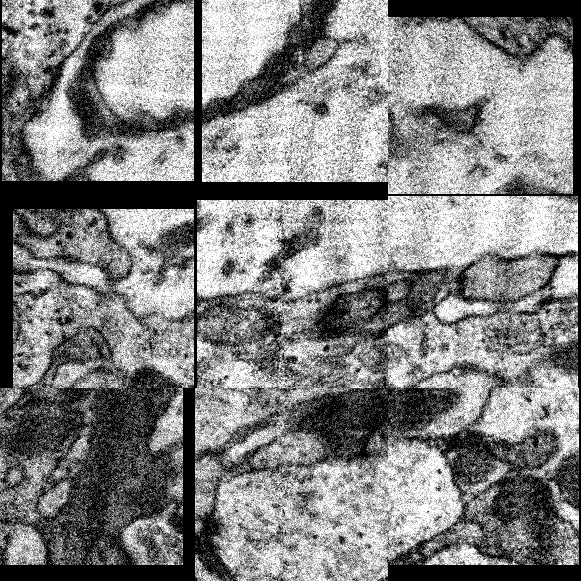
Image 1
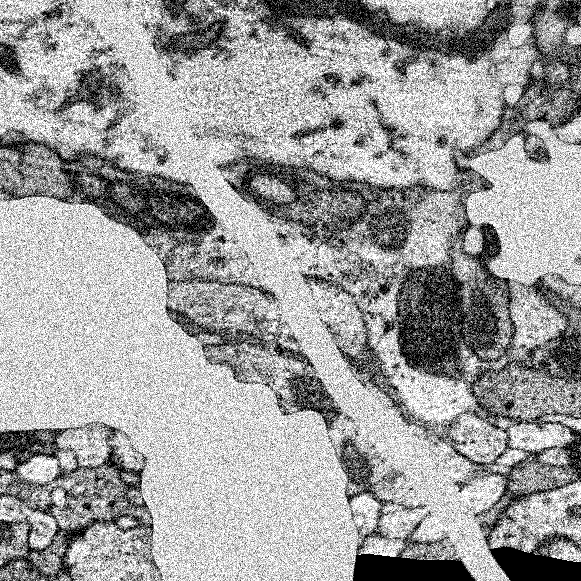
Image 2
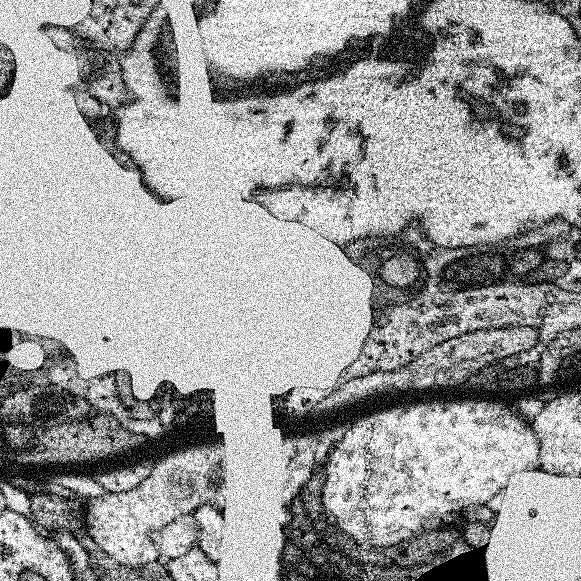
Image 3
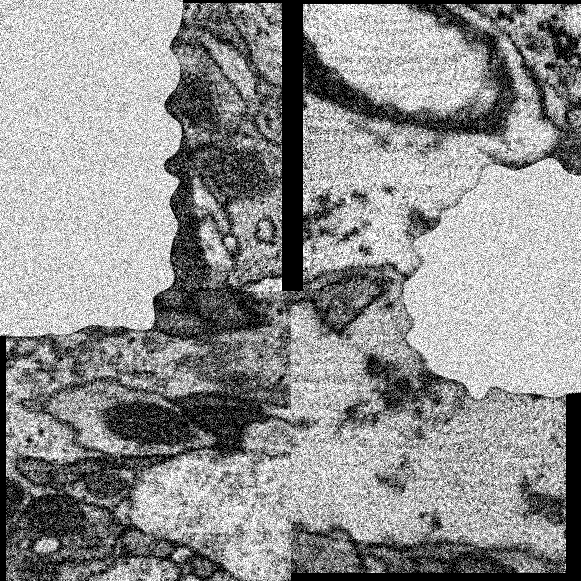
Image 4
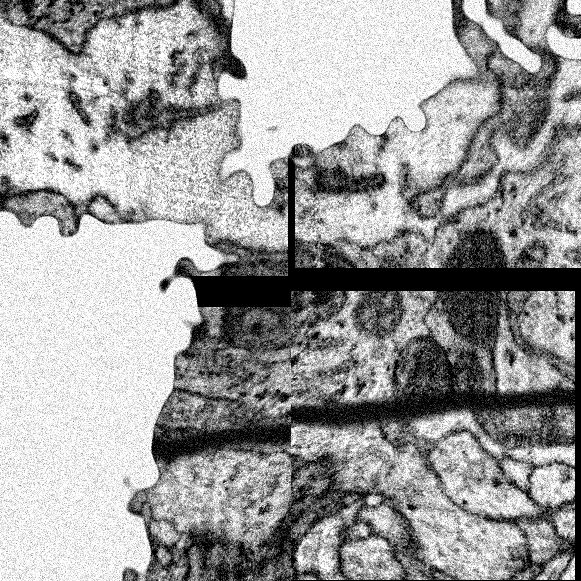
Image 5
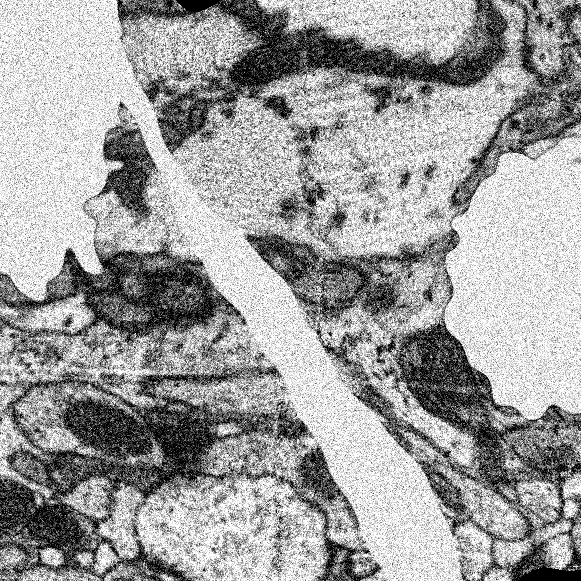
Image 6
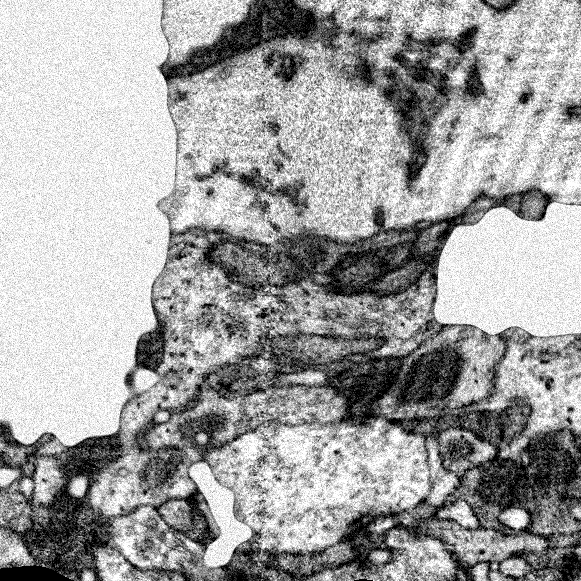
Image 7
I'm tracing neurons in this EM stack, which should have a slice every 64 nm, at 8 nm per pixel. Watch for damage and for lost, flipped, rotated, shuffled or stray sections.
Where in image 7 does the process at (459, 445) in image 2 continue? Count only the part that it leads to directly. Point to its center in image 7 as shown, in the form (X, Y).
(50, 477)

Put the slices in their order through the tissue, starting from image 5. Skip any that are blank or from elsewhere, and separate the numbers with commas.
5, 3, 2, 6, 7, 4, 1

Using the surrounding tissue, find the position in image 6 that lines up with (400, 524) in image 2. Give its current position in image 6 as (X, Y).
(508, 557)

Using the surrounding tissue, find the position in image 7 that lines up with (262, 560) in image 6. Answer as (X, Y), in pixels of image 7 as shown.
(279, 502)

